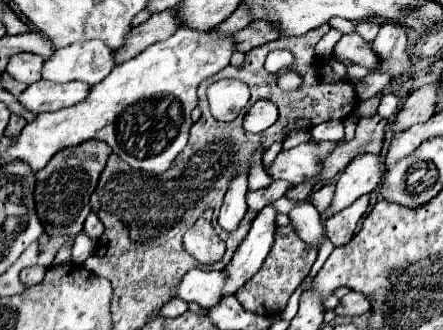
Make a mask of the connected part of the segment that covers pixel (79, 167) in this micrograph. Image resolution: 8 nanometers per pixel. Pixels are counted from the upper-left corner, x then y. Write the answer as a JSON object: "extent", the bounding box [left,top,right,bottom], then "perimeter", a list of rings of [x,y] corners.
{"extent":[34,141,112,235],"perimeter":[[[86,141],[80,147],[70,147],[66,151],[58,151],[50,163],[36,173],[34,201],[36,213],[44,227],[44,231],[54,235],[78,235],[84,227],[84,221],[90,213],[90,195],[96,189],[100,179],[100,171],[106,167],[108,155],[112,149],[100,141]]]}

